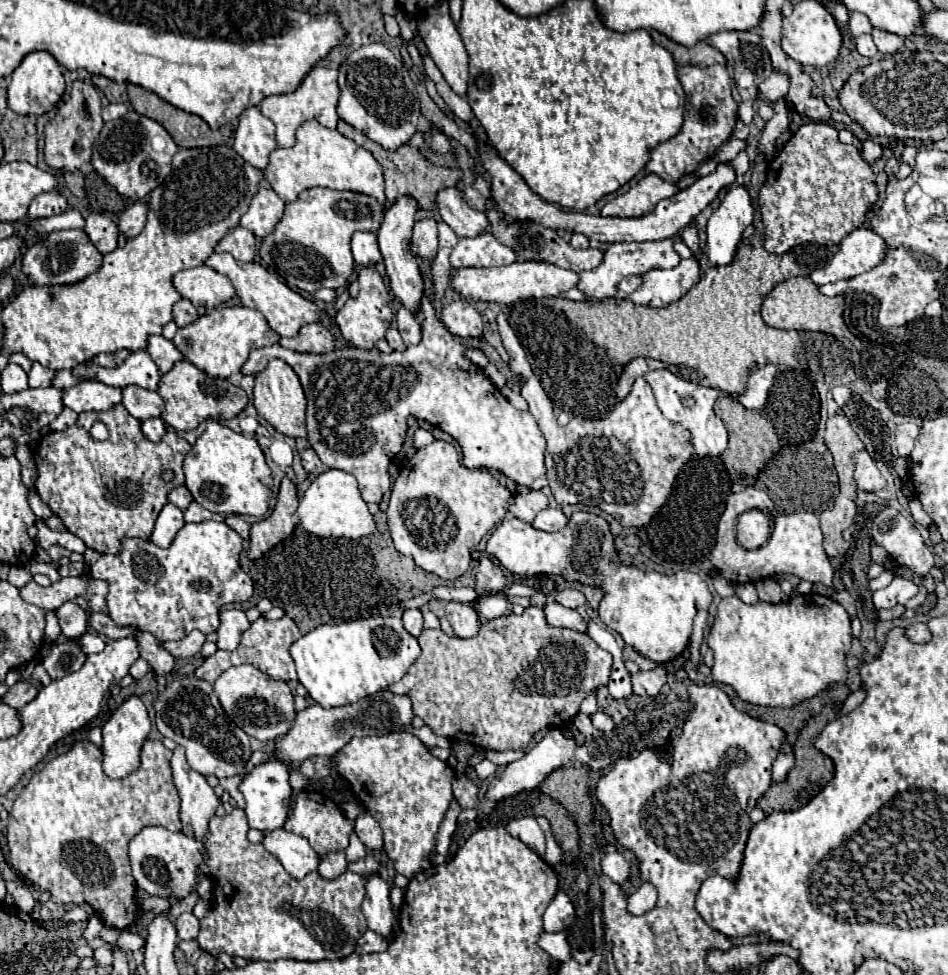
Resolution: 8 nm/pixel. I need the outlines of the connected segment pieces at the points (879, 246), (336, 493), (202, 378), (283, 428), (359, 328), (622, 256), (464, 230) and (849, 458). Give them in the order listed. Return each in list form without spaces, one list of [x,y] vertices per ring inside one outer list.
[[[860,227],[840,243],[840,251],[830,259],[830,263],[824,269],[814,271],[810,279],[816,285],[852,279],[882,263],[886,253],[888,253],[886,241],[872,229]]]
[[[328,469],[326,473],[318,475],[312,481],[312,485],[304,493],[296,513],[300,517],[300,525],[316,537],[360,539],[360,537],[372,535],[374,529],[376,529],[374,519],[372,519],[364,499],[360,497],[356,479],[350,473],[344,473],[344,471],[338,471],[338,469]]]
[[[178,361],[166,375],[162,375],[158,393],[166,403],[162,419],[180,431],[194,429],[208,419],[216,419],[216,421],[234,419],[248,405],[248,395],[242,387],[232,385],[228,379],[210,377],[190,361]]]
[[[272,359],[268,367],[256,375],[254,407],[258,415],[262,415],[278,433],[286,437],[294,437],[294,439],[306,437],[306,395],[298,375],[288,363],[280,359]]]
[[[364,267],[360,273],[358,273],[358,283],[360,283],[360,293],[356,299],[348,299],[346,305],[338,311],[336,315],[336,323],[342,331],[342,337],[352,343],[354,347],[360,347],[360,349],[374,349],[376,347],[376,341],[384,339],[392,319],[394,319],[394,313],[392,313],[392,297],[380,277],[380,273],[374,269],[374,267]]]
[[[664,239],[664,241],[646,241],[646,243],[610,243],[604,249],[604,261],[590,271],[580,271],[580,281],[578,281],[578,289],[586,295],[586,299],[610,299],[616,295],[616,287],[618,283],[628,277],[628,275],[644,275],[650,269],[672,269],[680,263],[680,257],[676,255],[674,247],[672,247],[672,239]]]
[[[444,189],[438,193],[438,211],[442,219],[452,227],[458,237],[478,237],[486,233],[488,219],[480,211],[472,211],[464,205],[460,189]]]
[[[838,413],[838,415],[828,419],[824,441],[826,441],[826,447],[830,449],[830,453],[834,457],[834,467],[836,467],[836,463],[842,463],[840,473],[838,473],[840,485],[852,487],[852,483],[854,483],[854,479],[852,479],[854,453],[860,451],[864,447],[864,443],[860,443],[860,437],[852,429],[852,425],[844,413]]]

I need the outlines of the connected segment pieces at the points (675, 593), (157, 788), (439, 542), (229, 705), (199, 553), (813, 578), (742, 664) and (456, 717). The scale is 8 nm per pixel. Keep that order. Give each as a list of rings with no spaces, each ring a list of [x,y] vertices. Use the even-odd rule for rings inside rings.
[[[574,513],[570,523],[556,533],[538,531],[520,519],[506,519],[490,535],[486,551],[514,575],[562,575],[568,581],[600,587],[604,591],[598,609],[600,619],[618,631],[626,645],[656,663],[666,663],[686,649],[698,609],[708,609],[712,603],[706,583],[696,573],[660,575],[620,565],[608,523],[594,513]]]
[[[160,739],[146,741],[142,747],[142,765],[138,771],[124,779],[110,779],[102,771],[102,751],[90,741],[78,741],[68,753],[52,759],[44,769],[36,771],[28,785],[22,787],[14,801],[8,823],[8,847],[10,865],[22,879],[28,879],[42,893],[50,893],[50,901],[56,905],[90,905],[106,927],[126,929],[142,913],[136,901],[136,881],[130,871],[128,843],[148,825],[162,825],[170,831],[180,831],[178,817],[180,797],[172,785],[170,749]]]
[[[434,441],[418,449],[400,471],[386,515],[400,555],[410,555],[418,567],[442,579],[456,579],[468,569],[472,547],[506,517],[510,501],[512,493],[486,469],[464,467],[452,443]]]
[[[236,665],[224,671],[216,683],[214,693],[220,699],[226,715],[250,737],[258,741],[272,741],[290,731],[296,719],[294,695],[286,681],[276,681],[270,675],[262,673],[254,665]]]
[[[204,521],[204,523],[186,523],[174,543],[168,549],[152,545],[144,539],[124,541],[120,555],[100,555],[100,559],[90,565],[90,575],[94,579],[106,579],[110,583],[108,591],[108,615],[116,625],[136,625],[140,631],[156,635],[160,641],[184,639],[192,629],[202,633],[212,633],[218,629],[218,611],[228,603],[248,601],[254,593],[252,579],[240,567],[242,537],[230,529],[224,521]]]
[[[746,487],[742,493],[732,493],[726,501],[726,509],[718,521],[716,543],[712,547],[710,561],[720,571],[720,575],[726,577],[730,583],[754,583],[754,581],[764,579],[764,577],[788,575],[790,573],[790,575],[796,575],[796,577],[806,579],[810,583],[820,583],[834,593],[836,591],[834,569],[832,569],[830,559],[824,551],[822,539],[824,539],[824,535],[820,531],[818,515],[808,513],[808,511],[784,513],[774,505],[774,501],[768,497],[766,491],[760,491],[756,487]],[[748,509],[762,509],[762,511],[770,513],[772,523],[774,523],[770,539],[754,551],[744,549],[736,541],[736,521]]]
[[[818,593],[792,595],[782,603],[758,601],[754,605],[742,603],[736,595],[726,597],[716,609],[716,617],[706,639],[708,647],[714,651],[712,679],[734,687],[744,701],[768,707],[792,707],[824,691],[832,681],[846,681],[846,651],[850,649],[850,641],[852,631],[846,609]]]
[[[534,605],[524,615],[512,613],[482,625],[478,635],[470,639],[448,637],[442,629],[424,629],[418,641],[422,655],[390,691],[408,695],[414,705],[414,715],[422,717],[434,733],[452,741],[480,745],[488,751],[526,749],[536,731],[572,721],[582,699],[592,689],[606,685],[612,671],[612,655],[608,651],[598,647],[586,633],[548,625],[544,611]]]

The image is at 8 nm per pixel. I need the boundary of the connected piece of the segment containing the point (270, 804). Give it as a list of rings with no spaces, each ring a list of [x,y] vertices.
[[[274,759],[264,761],[242,777],[242,783],[238,789],[242,791],[246,799],[246,815],[248,815],[250,827],[260,829],[260,831],[274,831],[286,823],[286,817],[290,811],[290,799],[292,799],[288,765]]]

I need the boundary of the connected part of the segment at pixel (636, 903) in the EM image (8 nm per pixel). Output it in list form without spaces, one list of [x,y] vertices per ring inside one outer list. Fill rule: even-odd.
[[[642,883],[640,889],[628,897],[626,909],[630,915],[644,915],[646,911],[654,909],[656,897],[656,887],[652,883]]]

